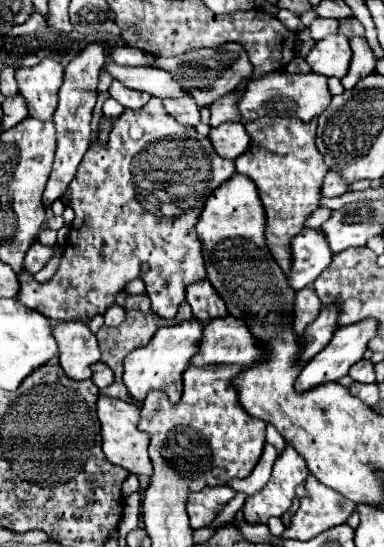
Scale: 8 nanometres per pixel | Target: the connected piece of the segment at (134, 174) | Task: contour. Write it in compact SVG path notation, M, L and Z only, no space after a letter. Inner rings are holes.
M151 98L149 104L139 110L125 110L121 118L113 122L109 142L101 146L99 140L95 140L87 150L65 192L71 200L69 206L75 210L75 220L71 222L65 254L61 256L55 276L39 284L29 272L19 274L23 290L19 290L17 298L25 306L47 314L51 320L89 322L93 316L103 314L131 280L141 278L151 300L151 310L161 318L175 318L179 304L185 300L185 288L205 278L201 240L195 232L199 214L207 196L233 174L233 162L215 154L209 138L197 134L195 128L175 122L159 98ZM141 264L149 264L149 270L141 272Z

